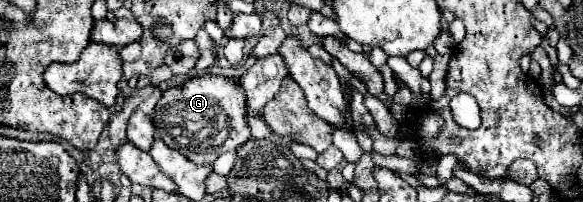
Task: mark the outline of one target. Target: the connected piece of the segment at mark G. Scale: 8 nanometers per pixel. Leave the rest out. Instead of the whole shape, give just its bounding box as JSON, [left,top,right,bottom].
[150,75,252,165]

